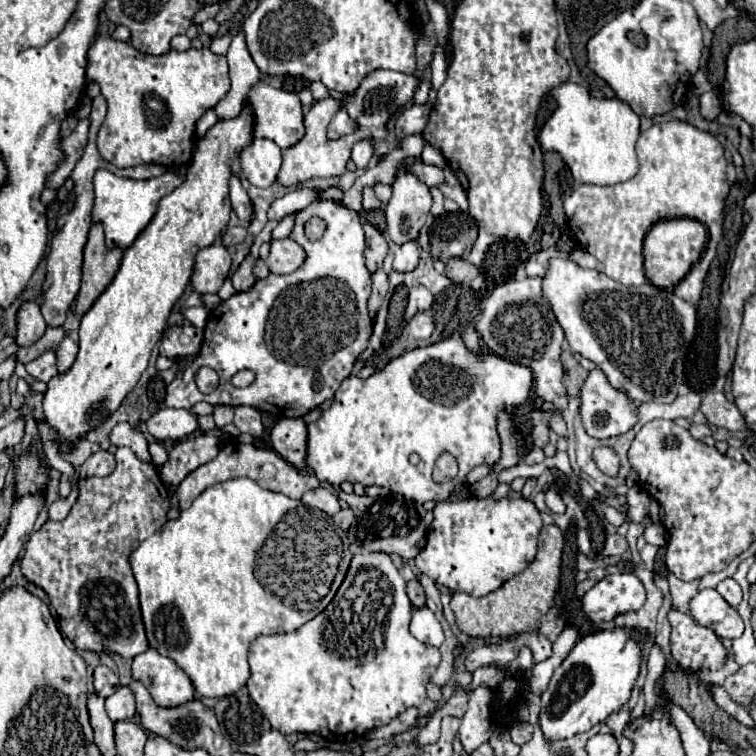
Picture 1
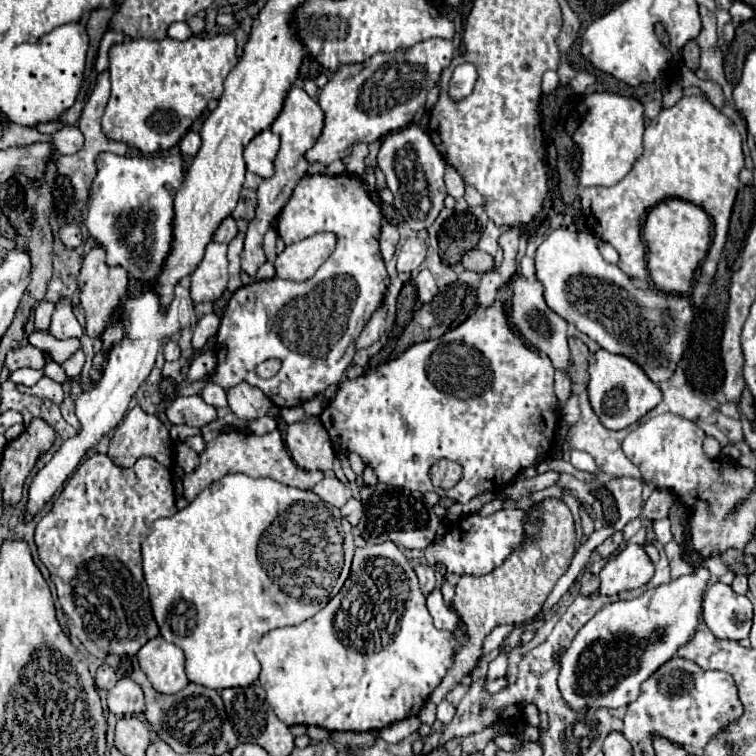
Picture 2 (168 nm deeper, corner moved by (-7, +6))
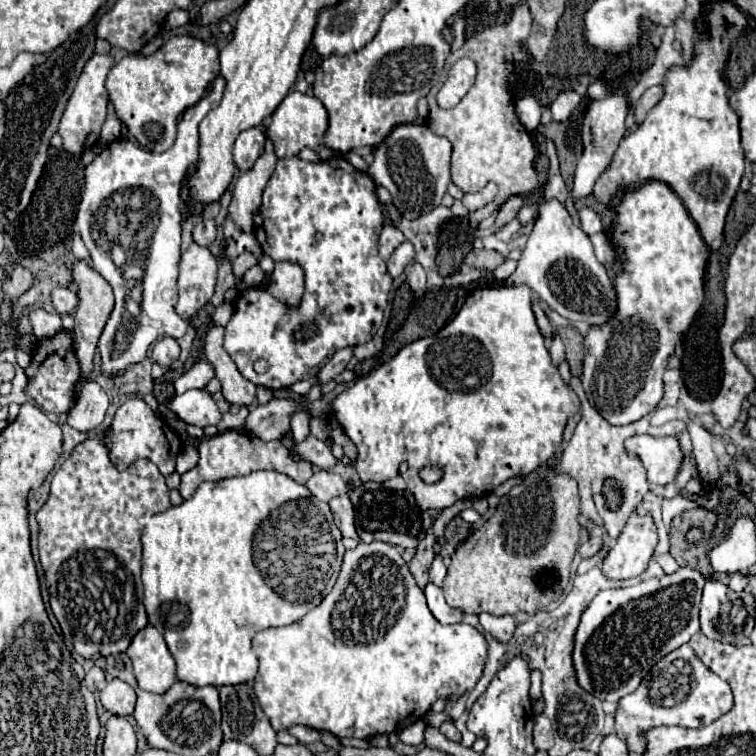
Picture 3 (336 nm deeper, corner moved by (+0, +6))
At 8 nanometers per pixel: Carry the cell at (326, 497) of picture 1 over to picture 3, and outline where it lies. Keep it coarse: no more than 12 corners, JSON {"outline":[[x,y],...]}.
{"outline":[[317,470],[307,488],[323,502],[347,492],[345,480]]}

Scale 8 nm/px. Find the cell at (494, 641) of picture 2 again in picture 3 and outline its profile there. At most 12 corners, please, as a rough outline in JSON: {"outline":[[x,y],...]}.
{"outline":[[347,550],[301,620],[257,632],[275,730],[401,732],[487,660],[399,550]]}

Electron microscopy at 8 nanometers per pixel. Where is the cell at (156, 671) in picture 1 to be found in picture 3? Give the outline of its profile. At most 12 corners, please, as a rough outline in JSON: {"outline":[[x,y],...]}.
{"outline":[[151,624],[127,656],[141,690],[163,694],[177,680],[175,660]]}

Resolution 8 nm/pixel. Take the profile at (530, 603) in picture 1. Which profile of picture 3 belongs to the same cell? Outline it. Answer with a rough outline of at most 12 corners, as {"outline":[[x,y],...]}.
{"outline":[[545,464],[457,546],[463,612],[559,600],[579,542],[575,478]]}

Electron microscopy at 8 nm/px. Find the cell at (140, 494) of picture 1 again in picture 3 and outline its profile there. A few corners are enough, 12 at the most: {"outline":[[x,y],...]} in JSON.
{"outline":[[103,432],[37,512],[51,610],[83,658],[147,626],[145,518],[169,488]]}

